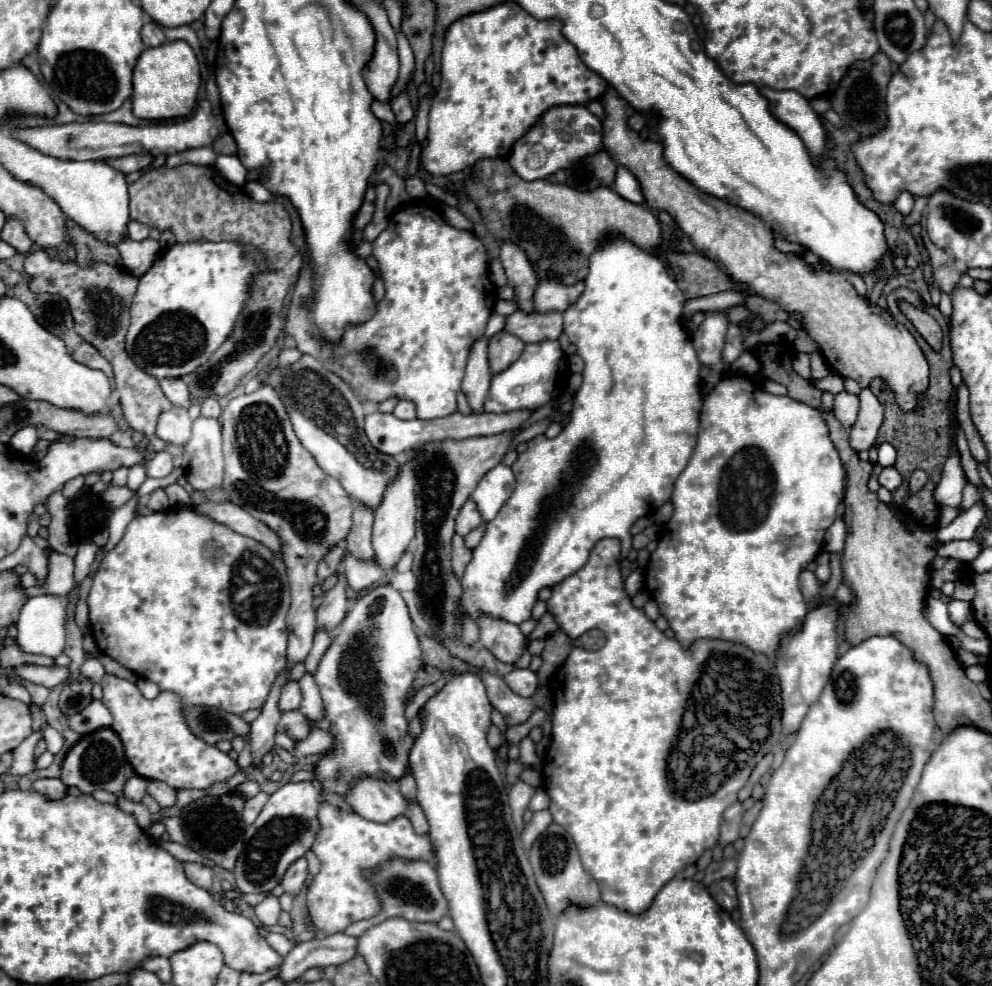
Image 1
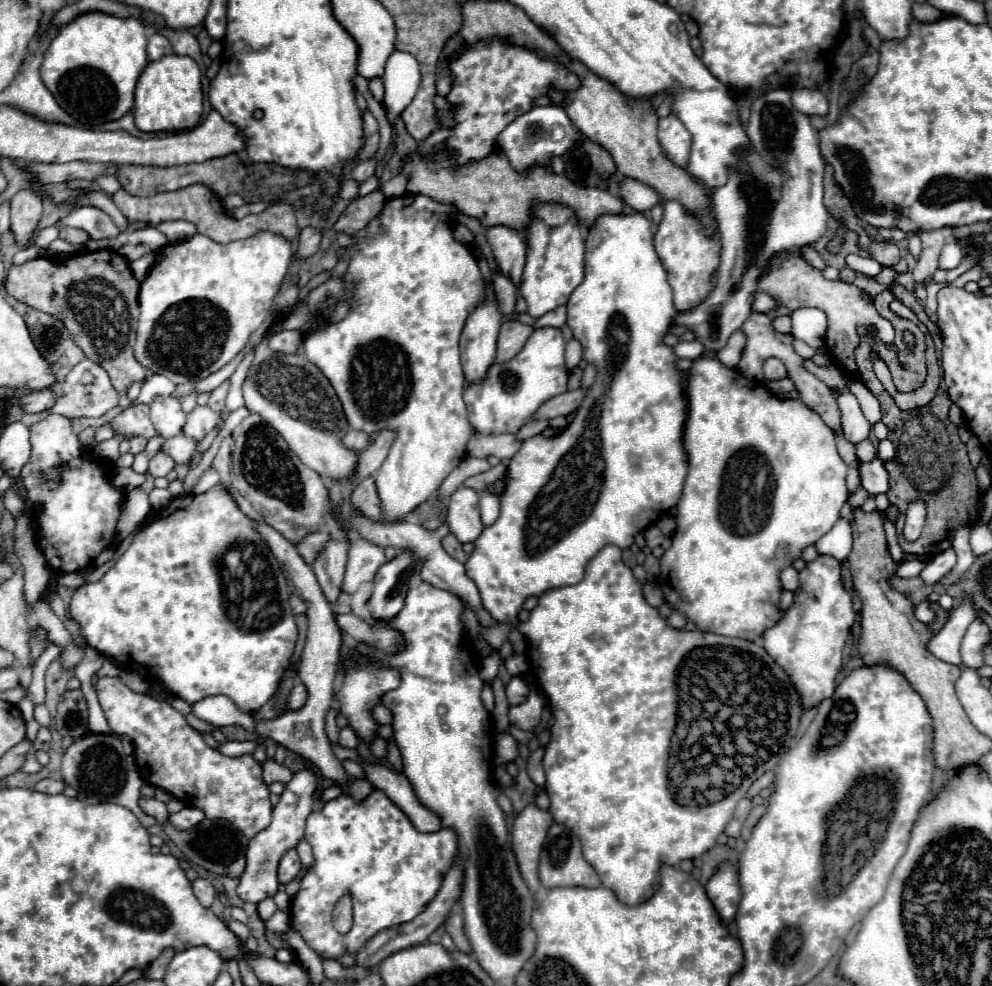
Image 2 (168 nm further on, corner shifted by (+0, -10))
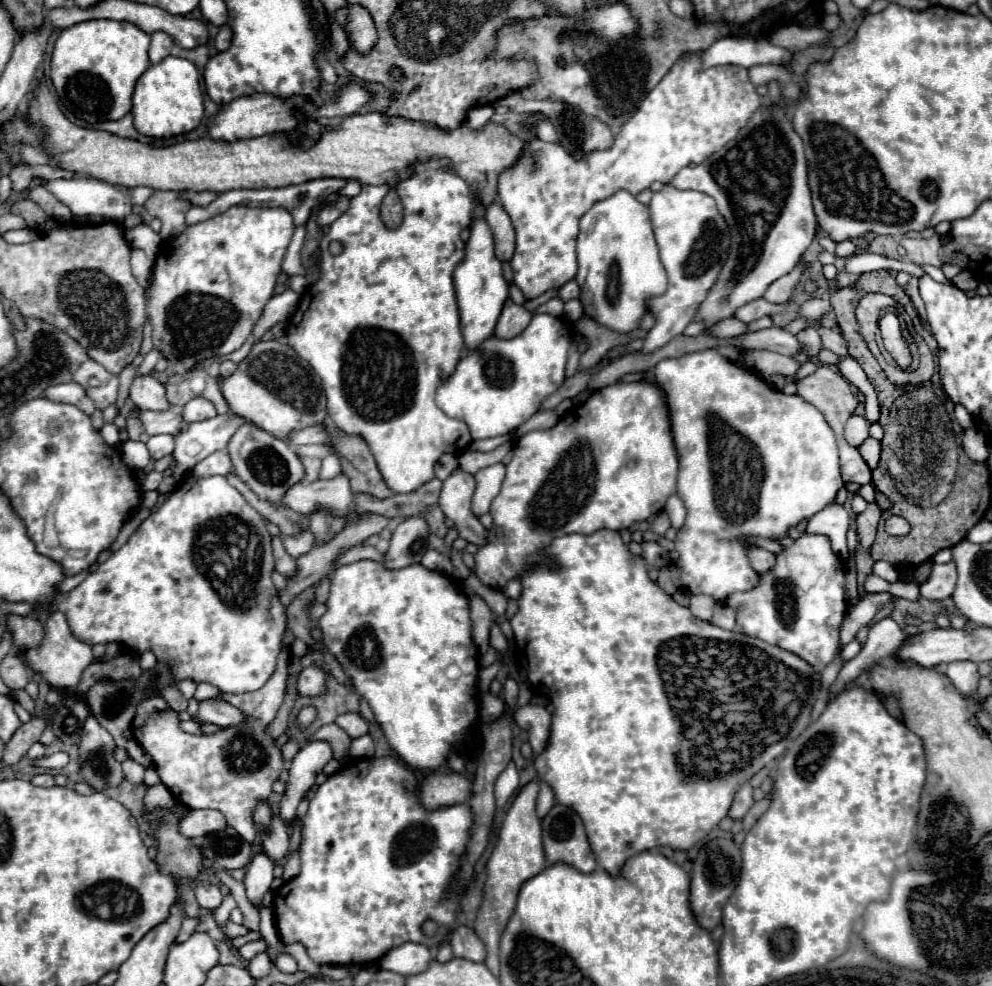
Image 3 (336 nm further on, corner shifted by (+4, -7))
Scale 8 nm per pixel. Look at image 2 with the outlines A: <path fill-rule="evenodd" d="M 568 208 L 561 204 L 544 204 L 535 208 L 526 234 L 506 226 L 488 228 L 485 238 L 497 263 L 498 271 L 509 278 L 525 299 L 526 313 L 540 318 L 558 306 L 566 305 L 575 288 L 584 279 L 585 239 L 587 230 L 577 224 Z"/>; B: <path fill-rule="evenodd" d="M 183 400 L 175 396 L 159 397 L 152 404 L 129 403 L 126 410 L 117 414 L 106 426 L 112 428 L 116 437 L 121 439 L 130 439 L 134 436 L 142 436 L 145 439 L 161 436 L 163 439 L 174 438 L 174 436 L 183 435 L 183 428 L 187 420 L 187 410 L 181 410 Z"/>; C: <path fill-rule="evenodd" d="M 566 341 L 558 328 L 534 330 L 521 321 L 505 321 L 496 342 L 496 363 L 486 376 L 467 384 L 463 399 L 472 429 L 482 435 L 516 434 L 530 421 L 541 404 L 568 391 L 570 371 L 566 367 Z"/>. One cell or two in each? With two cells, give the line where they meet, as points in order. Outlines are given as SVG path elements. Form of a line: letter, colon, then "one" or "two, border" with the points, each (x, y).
A: two, border (523, 234), (522, 236), (527, 248), (519, 289)
B: two, border (149, 405), (149, 419), (158, 434)
C: two, border (534, 330), (525, 340), (524, 346), (515, 355), (503, 363), (495, 363)

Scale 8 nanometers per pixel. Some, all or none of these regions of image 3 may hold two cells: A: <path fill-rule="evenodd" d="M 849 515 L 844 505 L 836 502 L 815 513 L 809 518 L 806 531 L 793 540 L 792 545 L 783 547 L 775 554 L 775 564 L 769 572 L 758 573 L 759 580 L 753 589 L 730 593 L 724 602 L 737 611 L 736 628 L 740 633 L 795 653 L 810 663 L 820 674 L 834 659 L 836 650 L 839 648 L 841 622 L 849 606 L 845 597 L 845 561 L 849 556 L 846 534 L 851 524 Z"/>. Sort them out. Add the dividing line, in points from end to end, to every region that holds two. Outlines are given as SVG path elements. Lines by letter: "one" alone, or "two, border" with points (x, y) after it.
A: two, border (805, 532), (824, 534), (830, 541), (832, 549), (845, 560)

